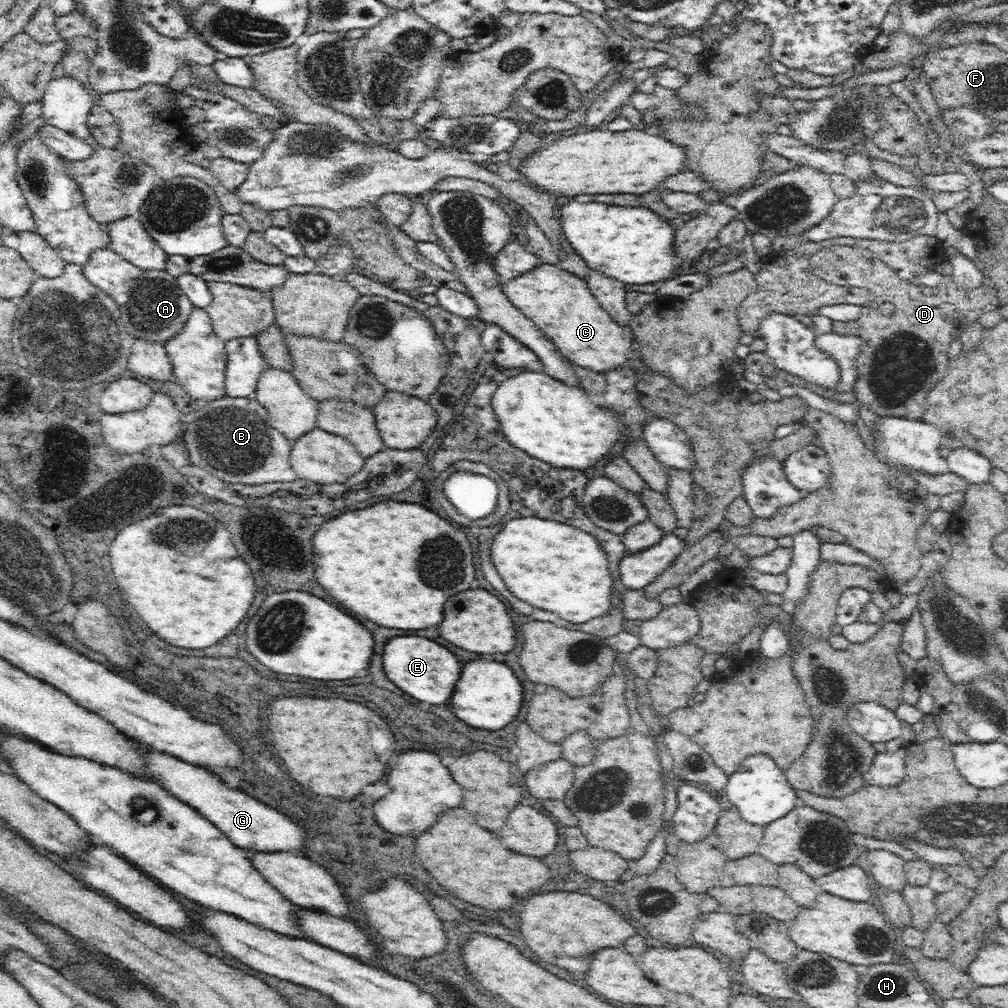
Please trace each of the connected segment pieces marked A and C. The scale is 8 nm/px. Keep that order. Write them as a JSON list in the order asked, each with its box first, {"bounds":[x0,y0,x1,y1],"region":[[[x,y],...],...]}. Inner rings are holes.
[{"bounds":[81,246,193,342],"region":[[[109,246],[93,248],[87,256],[86,264],[81,265],[81,273],[90,283],[96,284],[102,292],[108,293],[116,301],[120,307],[120,317],[126,323],[126,328],[133,337],[164,342],[181,327],[193,305],[178,288],[177,279],[166,274],[164,269],[135,266]]]},{"bounds":[502,262,628,371],"region":[[[538,262],[502,284],[502,292],[551,339],[555,347],[578,366],[604,371],[624,363],[628,340],[618,336],[618,326],[608,320],[587,283],[556,265]]]}]

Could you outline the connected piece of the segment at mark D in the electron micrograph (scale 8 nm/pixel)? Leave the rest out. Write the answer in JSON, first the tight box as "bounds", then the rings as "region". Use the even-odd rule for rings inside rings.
{"bounds":[811,245,999,420],"region":[[[832,245],[830,247],[824,247],[817,249],[816,252],[811,256],[811,267],[812,272],[816,273],[818,277],[822,280],[828,281],[829,283],[841,286],[841,287],[867,287],[871,288],[874,293],[874,300],[869,302],[868,304],[864,304],[861,307],[861,313],[858,318],[855,318],[851,321],[832,321],[832,334],[839,334],[840,336],[851,336],[852,338],[857,338],[861,343],[859,344],[858,350],[856,351],[856,356],[854,357],[854,368],[856,373],[856,380],[853,386],[853,392],[856,394],[856,400],[861,402],[861,407],[863,409],[870,410],[870,412],[878,415],[879,417],[902,417],[908,420],[922,420],[923,413],[926,410],[926,395],[928,391],[939,381],[942,380],[942,377],[946,376],[946,371],[949,365],[949,359],[946,355],[948,348],[950,348],[950,344],[954,342],[954,340],[958,340],[958,337],[964,330],[966,330],[966,326],[968,324],[974,324],[974,322],[978,322],[978,318],[980,318],[981,314],[986,314],[986,312],[992,312],[999,305],[999,293],[993,288],[992,284],[988,281],[984,281],[984,286],[982,288],[978,288],[978,290],[971,291],[966,294],[965,292],[958,292],[956,290],[956,285],[954,281],[951,279],[951,276],[944,276],[943,282],[938,284],[937,286],[928,287],[925,285],[916,285],[911,282],[901,281],[898,278],[898,275],[894,273],[883,261],[880,261],[879,258],[874,255],[872,252],[862,249],[860,247],[850,247],[847,245]],[[882,304],[891,304],[891,311],[889,313],[884,313],[880,306]]]}

